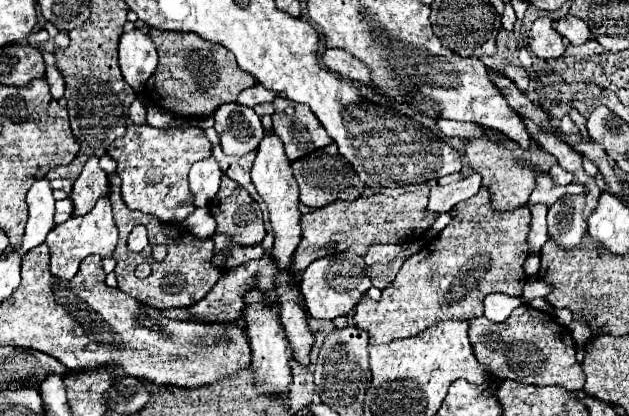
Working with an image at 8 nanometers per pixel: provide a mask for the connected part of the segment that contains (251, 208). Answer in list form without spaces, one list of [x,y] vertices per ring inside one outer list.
[[[222,177],[220,191],[208,207],[218,223],[216,233],[230,237],[230,241],[238,245],[262,243],[266,235],[262,211],[248,191],[236,185],[236,181]]]

